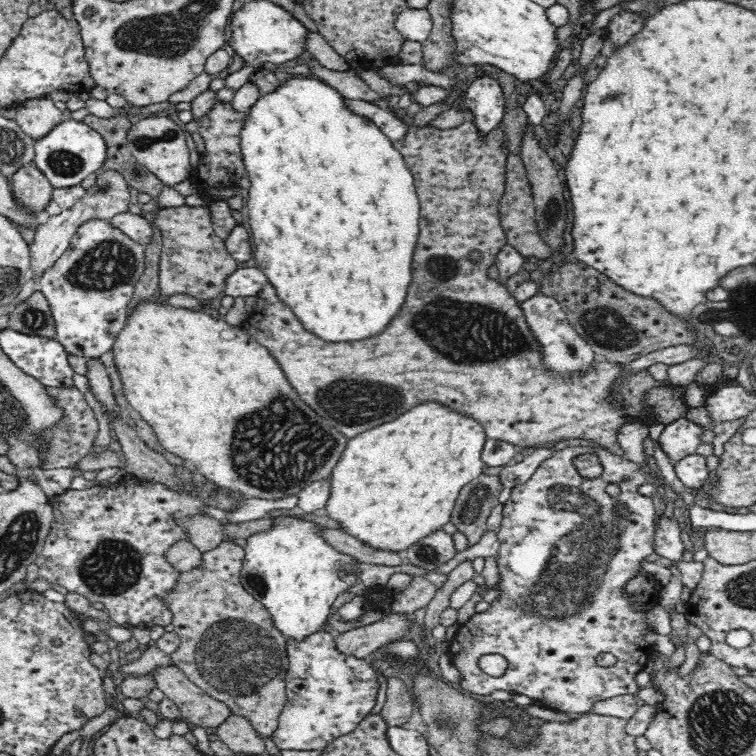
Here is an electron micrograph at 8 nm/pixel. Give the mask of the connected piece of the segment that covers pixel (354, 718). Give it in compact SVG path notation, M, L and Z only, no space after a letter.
M324 628L308 634L301 641L285 637L285 643L289 663L288 672L284 678L287 701L272 734L277 747L286 750L321 749L337 738L356 730L378 702L380 685L376 670L366 660L340 651L336 647L336 638Z

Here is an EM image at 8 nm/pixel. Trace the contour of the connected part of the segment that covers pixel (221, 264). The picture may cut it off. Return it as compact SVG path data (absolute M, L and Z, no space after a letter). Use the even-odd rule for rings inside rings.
M185 204L154 212L142 211L142 215L161 234L159 292L168 296L178 292L188 293L200 301L218 296L228 276L236 270L238 261L230 255L225 240L215 233L209 207Z

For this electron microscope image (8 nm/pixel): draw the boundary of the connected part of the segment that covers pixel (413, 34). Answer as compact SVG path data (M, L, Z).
M406 8L396 18L395 27L405 41L422 44L430 36L433 20L427 8Z

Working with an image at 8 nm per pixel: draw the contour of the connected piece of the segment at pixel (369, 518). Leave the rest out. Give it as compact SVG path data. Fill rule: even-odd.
M438 401L419 402L411 406L407 411L404 411L404 414L400 414L400 416L390 420L390 422L385 422L380 426L365 430L363 433L357 434L347 440L346 446L334 470L330 474L330 496L325 509L330 517L334 518L335 521L338 521L344 527L346 534L350 534L381 550L392 550L393 552L404 551L410 544L418 542L420 538L424 538L428 534L434 534L436 530L442 529L444 524L450 522L449 518L460 489L467 482L470 482L482 473L482 470L486 467L481 457L486 439L484 425L476 421L472 415L456 411L452 407L448 407L448 405L444 405L444 403Z

